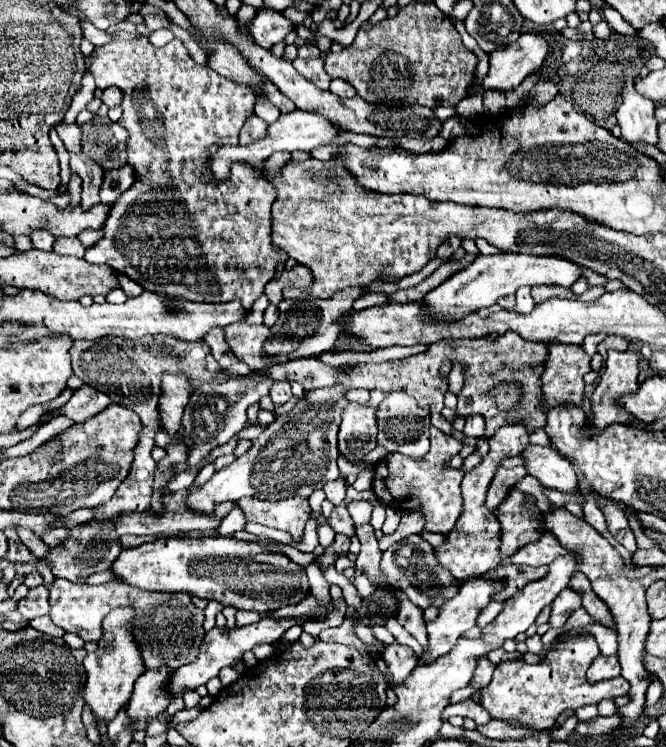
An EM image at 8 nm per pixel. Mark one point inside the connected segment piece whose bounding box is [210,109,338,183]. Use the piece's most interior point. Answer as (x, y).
(298, 131)

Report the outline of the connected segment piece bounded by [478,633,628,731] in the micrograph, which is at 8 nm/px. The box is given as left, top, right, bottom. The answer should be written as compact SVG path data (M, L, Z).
M590 633L568 635L554 643L542 663L528 665L522 659L500 663L492 681L480 691L478 703L492 719L502 719L510 725L526 725L532 731L544 731L552 727L558 715L566 709L574 711L584 705L596 705L602 699L614 699L628 693L628 681L624 677L614 677L594 685L586 681L586 671L598 655L598 643Z

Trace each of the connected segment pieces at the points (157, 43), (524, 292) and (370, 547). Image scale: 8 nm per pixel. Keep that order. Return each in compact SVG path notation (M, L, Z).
M162 28L158 31L155 31L148 37L148 41L154 45L154 47L164 47L168 41L174 39L174 33L169 29Z
M524 287L516 291L516 307L512 309L514 313L530 313L534 309L534 299L530 297L530 289Z
M358 525L356 535L362 545L362 549L356 557L356 569L362 569L364 575L370 579L374 579L374 577L384 579L384 573L380 571L380 555L382 553L378 549L378 539L374 535L374 527L372 525Z

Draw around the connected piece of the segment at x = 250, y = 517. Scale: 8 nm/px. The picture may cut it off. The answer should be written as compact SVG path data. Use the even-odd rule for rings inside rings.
M298 495L292 497L292 499L276 501L276 503L268 503L268 501L248 497L248 499L238 501L238 505L242 507L246 521L284 529L294 539L300 539L300 535L304 531L304 523L308 521L308 513L310 513L308 499L298 497Z

